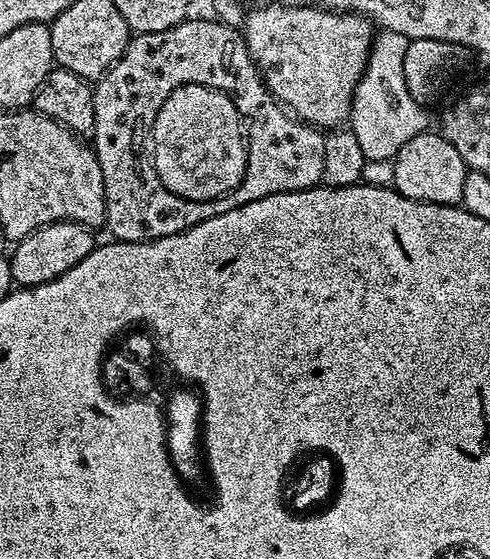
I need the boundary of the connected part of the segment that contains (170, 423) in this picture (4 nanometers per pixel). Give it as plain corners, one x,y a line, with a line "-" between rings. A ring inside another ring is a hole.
186,377
190,381
190,389
170,389
170,397
166,397
166,409
154,409
158,413
158,425
162,425
162,453
166,453
166,465
170,465
170,473
174,473
174,481
182,485
182,493
194,501
194,505
210,505
214,501
214,493
218,493
218,481
214,481
214,465
210,465
210,405
206,405
206,385
198,381
198,389
194,389
194,377

